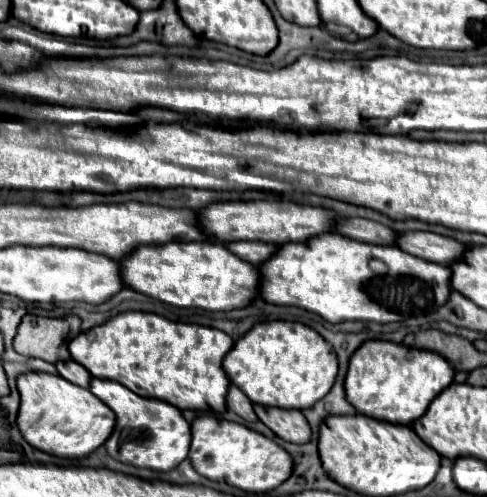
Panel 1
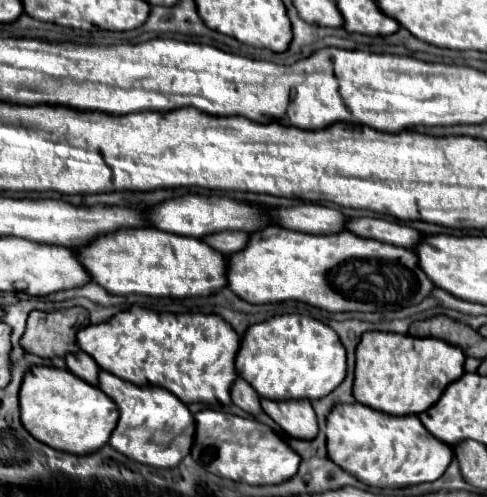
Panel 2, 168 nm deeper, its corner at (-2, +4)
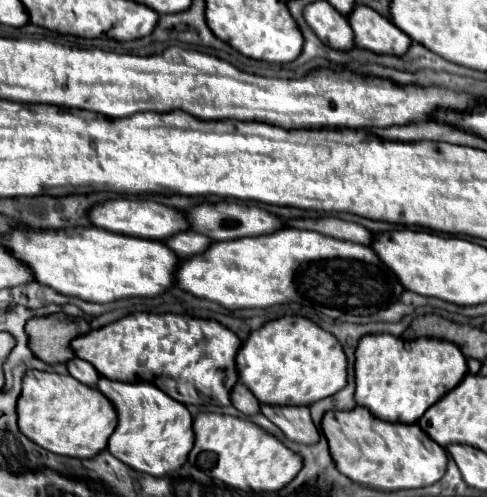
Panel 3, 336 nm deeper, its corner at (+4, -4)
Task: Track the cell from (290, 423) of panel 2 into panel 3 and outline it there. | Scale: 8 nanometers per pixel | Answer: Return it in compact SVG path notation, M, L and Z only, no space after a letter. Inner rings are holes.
M262 404L262 414L274 422L286 438L298 444L316 444L318 430L310 418L308 406L270 406Z

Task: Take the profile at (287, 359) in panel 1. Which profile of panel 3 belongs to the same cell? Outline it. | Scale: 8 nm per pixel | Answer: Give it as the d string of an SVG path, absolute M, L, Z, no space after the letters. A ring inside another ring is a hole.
M282 316L248 336L236 356L236 368L240 380L262 404L310 406L344 388L348 358L342 344L310 318Z

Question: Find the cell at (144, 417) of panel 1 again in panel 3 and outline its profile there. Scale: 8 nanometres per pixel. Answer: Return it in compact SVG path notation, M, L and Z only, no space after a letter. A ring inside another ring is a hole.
M100 378L98 390L116 406L118 412L118 428L108 442L108 450L118 460L150 476L164 476L166 472L178 470L186 462L188 452L192 450L194 444L194 432L192 416L184 404L172 400L160 388L148 382L126 384ZM160 450L162 457L156 457Z

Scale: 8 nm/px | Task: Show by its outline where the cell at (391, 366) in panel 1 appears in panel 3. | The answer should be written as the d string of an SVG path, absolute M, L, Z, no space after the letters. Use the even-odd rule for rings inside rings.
M368 334L364 340L360 340L356 350L356 404L368 408L376 418L388 422L418 422L418 418L432 404L462 382L466 372L466 358L452 342L432 338L416 338L406 342L392 334Z

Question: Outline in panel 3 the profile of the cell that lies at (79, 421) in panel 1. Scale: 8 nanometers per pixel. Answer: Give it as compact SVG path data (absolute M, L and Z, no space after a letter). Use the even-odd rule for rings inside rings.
M28 370L18 400L18 426L26 438L54 454L92 458L106 448L108 436L114 432L116 410L96 388L80 384L72 376Z

